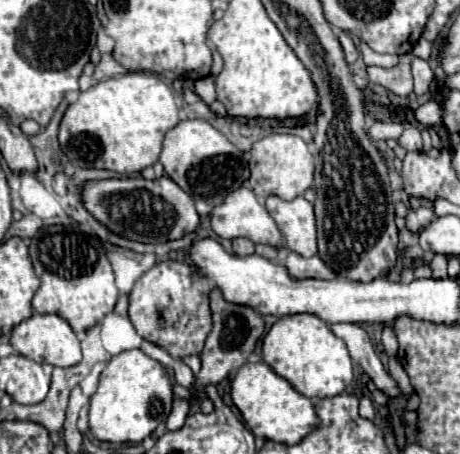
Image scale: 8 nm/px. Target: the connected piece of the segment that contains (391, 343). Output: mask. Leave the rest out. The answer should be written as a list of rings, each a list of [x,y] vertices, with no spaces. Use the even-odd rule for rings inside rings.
[[[391,327],[383,329],[383,347],[385,347],[387,355],[395,355],[397,353],[397,339],[395,339]]]

